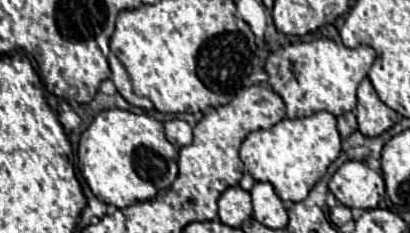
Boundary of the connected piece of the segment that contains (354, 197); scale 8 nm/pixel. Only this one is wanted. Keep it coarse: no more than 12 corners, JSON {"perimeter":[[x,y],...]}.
{"perimeter":[[347,160],[329,192],[349,208],[377,208],[383,176]]}

